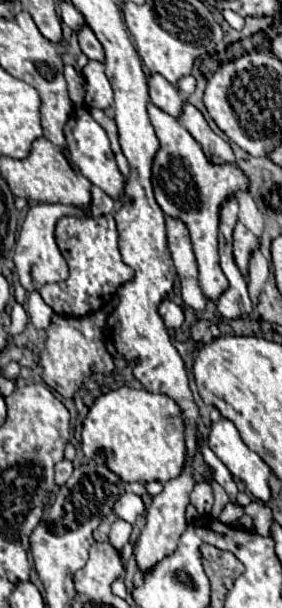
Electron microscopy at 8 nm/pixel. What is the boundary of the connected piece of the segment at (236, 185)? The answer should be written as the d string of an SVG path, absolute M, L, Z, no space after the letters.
M148 103L148 117L160 141L160 149L154 155L154 165L152 165L152 187L154 187L156 201L166 217L180 219L188 227L190 241L198 261L200 289L208 299L216 301L222 295L222 291L228 287L228 279L218 265L220 207L226 203L226 199L236 197L242 191L248 191L250 179L234 163L220 163L220 165L212 163L204 155L200 143L192 139L192 135L178 123L178 119L160 111L154 103Z

